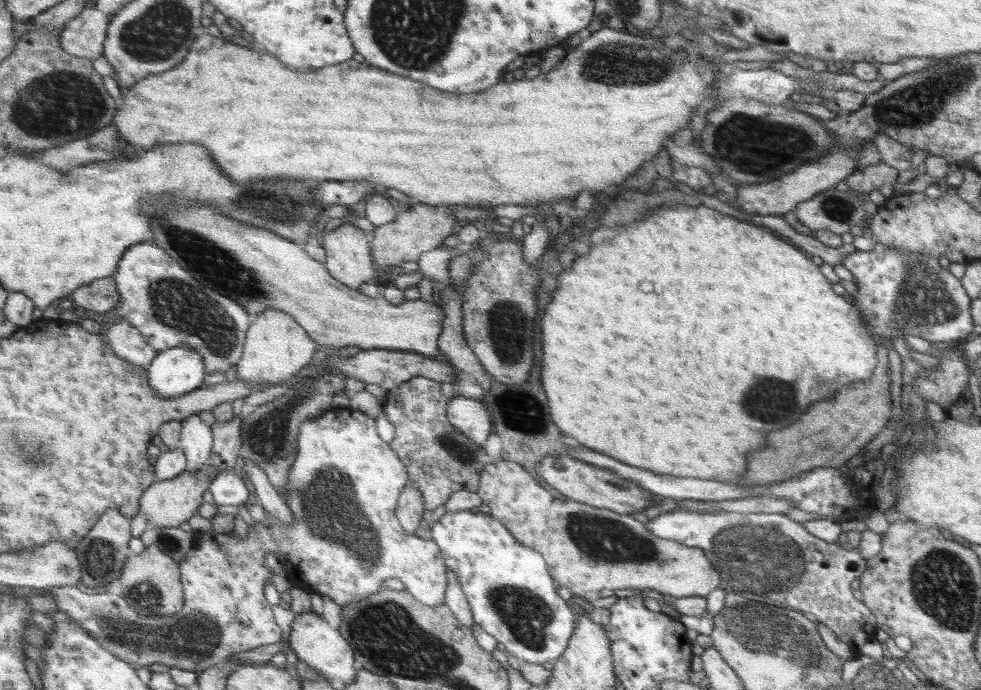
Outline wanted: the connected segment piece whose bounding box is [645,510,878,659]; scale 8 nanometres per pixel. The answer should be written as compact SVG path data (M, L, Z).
M674 510L650 519L645 527L666 540L675 540L680 544L701 548L713 567L725 576L724 585L732 592L751 590L786 604L791 609L808 612L816 617L820 624L828 625L837 637L851 650L851 656L858 659L861 648L875 638L876 620L869 608L854 597L850 584L866 570L867 564L858 548L846 550L840 547L840 541L826 542L810 533L803 523L795 522L789 516L777 513L740 513L718 511L714 513Z

